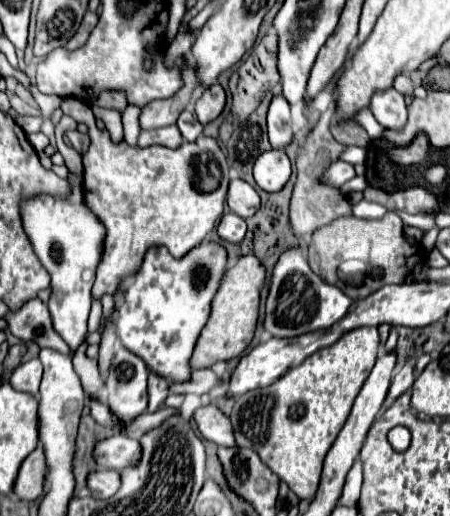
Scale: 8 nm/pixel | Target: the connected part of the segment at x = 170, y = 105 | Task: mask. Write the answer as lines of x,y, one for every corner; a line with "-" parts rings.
188,54
188,62
184,68
186,68
186,70
182,70
184,88
178,90
178,94
174,94
174,98
154,100
142,108
142,112
140,112
140,128
142,130
174,124
178,120
178,114
190,104
194,88
198,86
198,78
194,72
194,58
190,54

